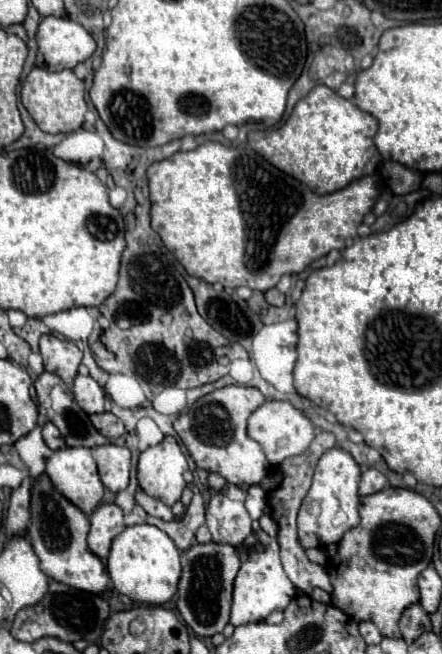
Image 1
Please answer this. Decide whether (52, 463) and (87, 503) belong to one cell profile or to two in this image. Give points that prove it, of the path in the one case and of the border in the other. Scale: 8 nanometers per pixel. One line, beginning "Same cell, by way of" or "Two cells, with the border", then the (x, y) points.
Same cell, by way of (76, 480)

